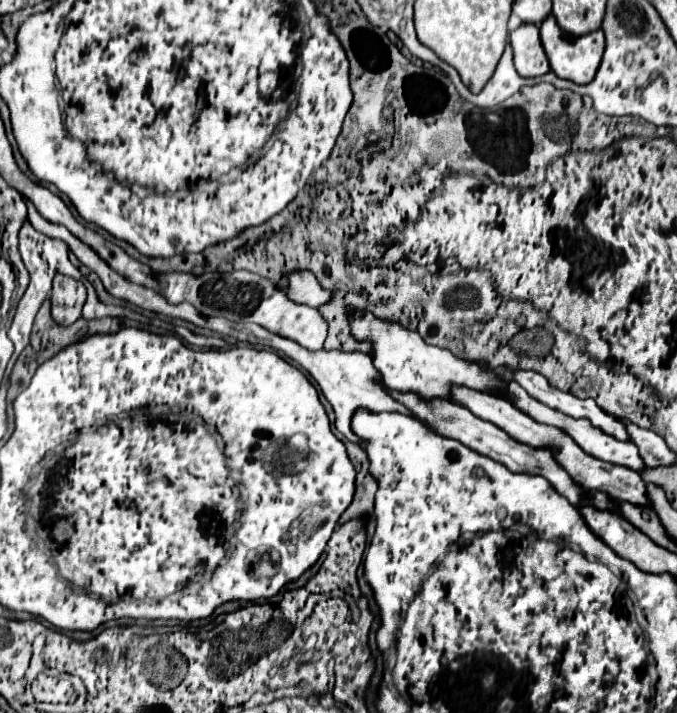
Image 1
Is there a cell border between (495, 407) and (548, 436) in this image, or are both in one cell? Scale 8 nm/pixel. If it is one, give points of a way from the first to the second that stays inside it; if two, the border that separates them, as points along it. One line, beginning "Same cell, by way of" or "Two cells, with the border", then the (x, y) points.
Same cell, by way of (494, 412)

